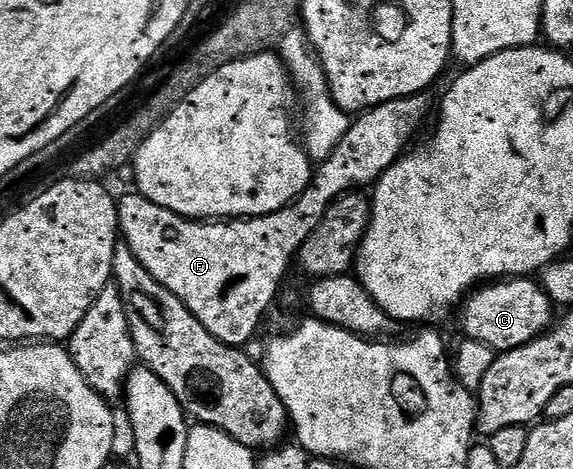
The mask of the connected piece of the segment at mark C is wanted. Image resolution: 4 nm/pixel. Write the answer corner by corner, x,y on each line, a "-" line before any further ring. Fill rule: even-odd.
515,277
491,281
467,294
461,304
462,335
480,345
488,345
496,353
520,349
533,339
545,335
556,319
550,298
533,278

